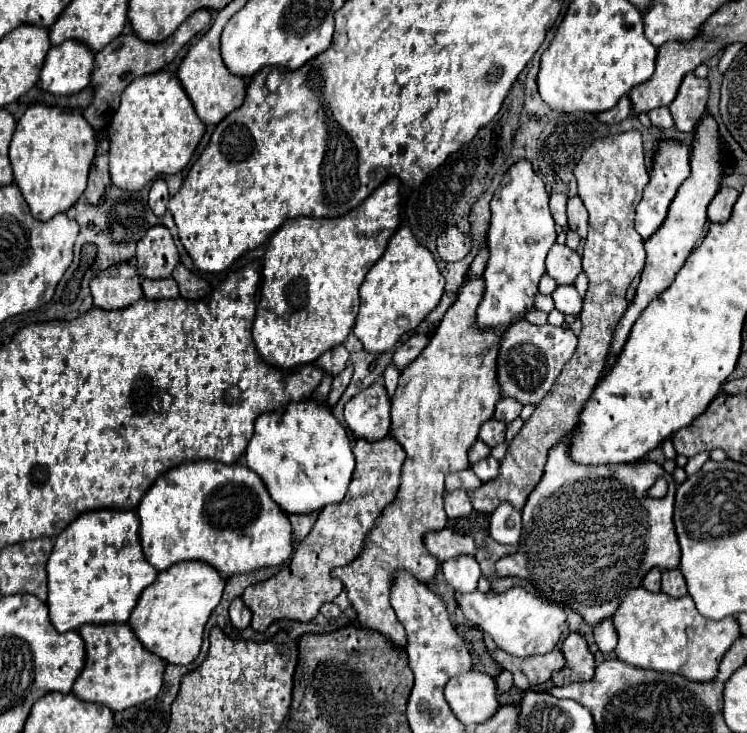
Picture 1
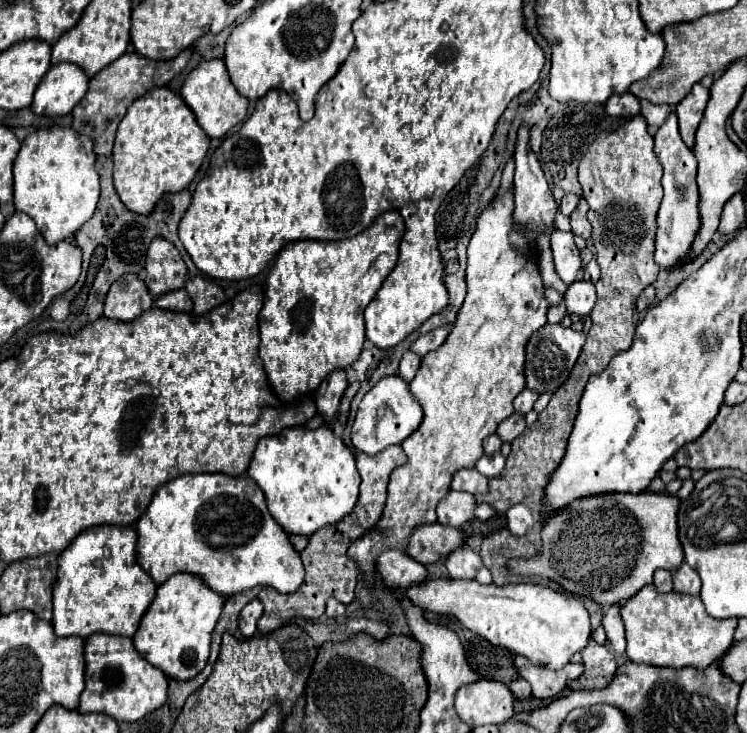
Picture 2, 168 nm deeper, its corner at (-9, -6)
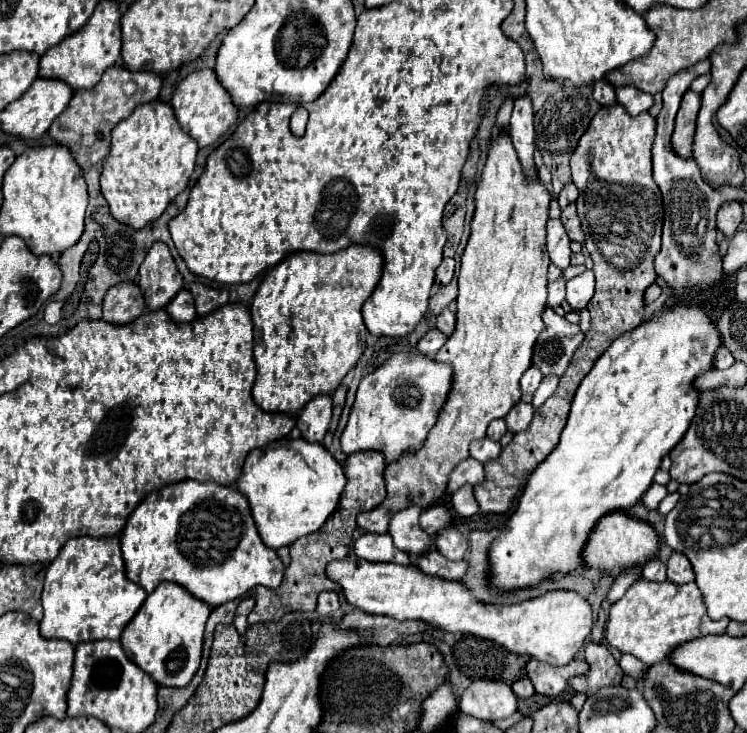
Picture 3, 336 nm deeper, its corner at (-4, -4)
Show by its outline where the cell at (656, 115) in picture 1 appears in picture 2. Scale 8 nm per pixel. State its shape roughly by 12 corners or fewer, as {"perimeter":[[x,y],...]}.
{"perimeter":[[640,99],[640,113],[660,127],[674,107]]}

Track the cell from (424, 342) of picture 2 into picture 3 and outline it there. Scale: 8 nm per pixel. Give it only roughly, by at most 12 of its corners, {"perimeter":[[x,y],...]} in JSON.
{"perimeter":[[443,309],[435,327],[443,335],[451,335],[455,329],[453,309]]}

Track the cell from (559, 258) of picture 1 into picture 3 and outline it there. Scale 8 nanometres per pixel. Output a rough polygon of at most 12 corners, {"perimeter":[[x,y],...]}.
{"perimeter":[[559,219],[547,221],[553,265],[569,267],[569,237]]}

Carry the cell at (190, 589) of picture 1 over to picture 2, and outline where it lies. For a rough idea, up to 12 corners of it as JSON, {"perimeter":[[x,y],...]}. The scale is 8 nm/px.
{"perimeter":[[176,573],[132,637],[166,677],[208,661],[224,597]]}

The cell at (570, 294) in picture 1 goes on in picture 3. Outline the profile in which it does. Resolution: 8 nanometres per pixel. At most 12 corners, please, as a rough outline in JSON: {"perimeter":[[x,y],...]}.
{"perimeter":[[591,269],[567,281],[565,299],[581,311],[593,297]]}

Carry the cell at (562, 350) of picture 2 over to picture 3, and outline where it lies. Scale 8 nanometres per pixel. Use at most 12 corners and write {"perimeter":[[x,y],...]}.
{"perimeter":[[551,307],[533,347],[543,377],[561,377],[583,341]]}

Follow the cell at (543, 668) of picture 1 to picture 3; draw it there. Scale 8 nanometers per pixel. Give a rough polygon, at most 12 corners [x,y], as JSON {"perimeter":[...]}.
{"perimeter":[[573,659],[551,667],[527,663],[527,677],[539,695],[563,693],[569,677],[585,675],[589,665]]}

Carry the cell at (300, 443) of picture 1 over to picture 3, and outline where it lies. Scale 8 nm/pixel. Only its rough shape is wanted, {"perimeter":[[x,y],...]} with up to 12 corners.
{"perimeter":[[323,443],[249,453],[237,489],[263,543],[323,527],[345,473]]}

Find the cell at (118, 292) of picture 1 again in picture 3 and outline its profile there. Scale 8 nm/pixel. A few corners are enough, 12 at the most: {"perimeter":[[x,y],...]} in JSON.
{"perimeter":[[135,283],[113,285],[103,321],[125,325],[145,311]]}

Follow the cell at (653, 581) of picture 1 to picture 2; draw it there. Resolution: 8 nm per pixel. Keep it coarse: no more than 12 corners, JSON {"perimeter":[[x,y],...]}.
{"perimeter":[[654,573],[654,587],[660,593],[672,591],[672,573]]}

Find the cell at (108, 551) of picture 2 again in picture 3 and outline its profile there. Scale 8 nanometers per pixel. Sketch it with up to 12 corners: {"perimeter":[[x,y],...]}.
{"perimeter":[[73,537],[49,565],[41,635],[119,639],[147,593],[117,537]]}

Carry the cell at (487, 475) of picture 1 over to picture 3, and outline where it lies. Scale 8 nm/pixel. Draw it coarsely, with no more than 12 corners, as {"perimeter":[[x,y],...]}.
{"perimeter":[[487,437],[471,443],[471,457],[489,463],[501,445]]}

